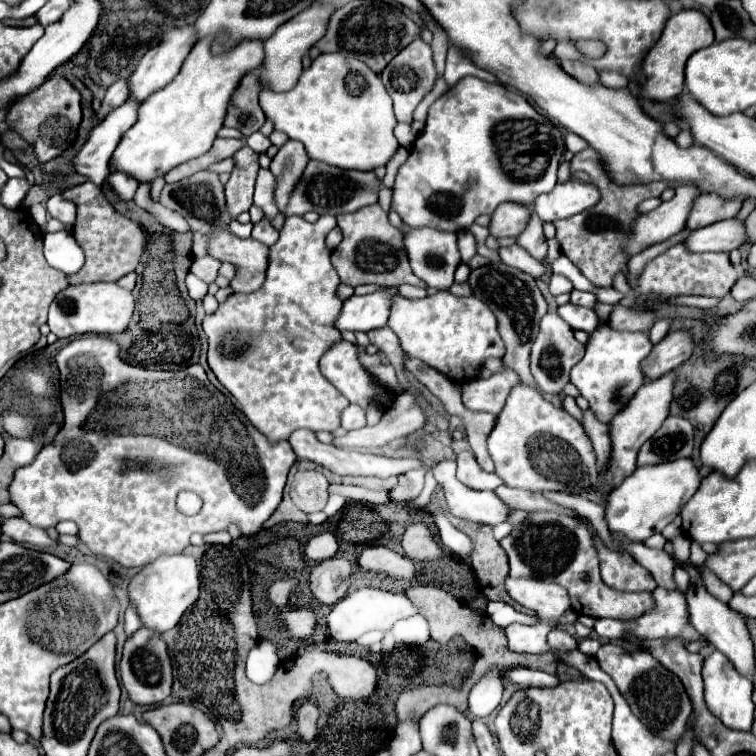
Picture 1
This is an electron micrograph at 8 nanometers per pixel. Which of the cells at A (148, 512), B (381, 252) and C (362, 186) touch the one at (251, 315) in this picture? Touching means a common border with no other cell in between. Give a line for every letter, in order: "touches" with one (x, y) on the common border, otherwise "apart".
A: touches (263, 433)
B: touches (334, 267)
C: touches (294, 214)

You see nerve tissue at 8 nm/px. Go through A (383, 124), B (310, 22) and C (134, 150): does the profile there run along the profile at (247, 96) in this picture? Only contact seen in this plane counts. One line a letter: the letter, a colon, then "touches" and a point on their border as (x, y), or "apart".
A: touches (259, 103)
B: touches (258, 79)
C: touches (233, 93)

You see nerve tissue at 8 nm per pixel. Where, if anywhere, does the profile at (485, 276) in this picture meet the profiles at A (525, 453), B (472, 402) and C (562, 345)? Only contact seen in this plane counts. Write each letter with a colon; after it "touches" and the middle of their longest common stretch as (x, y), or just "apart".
A: touches (527, 384)
B: touches (514, 371)
C: touches (531, 349)

